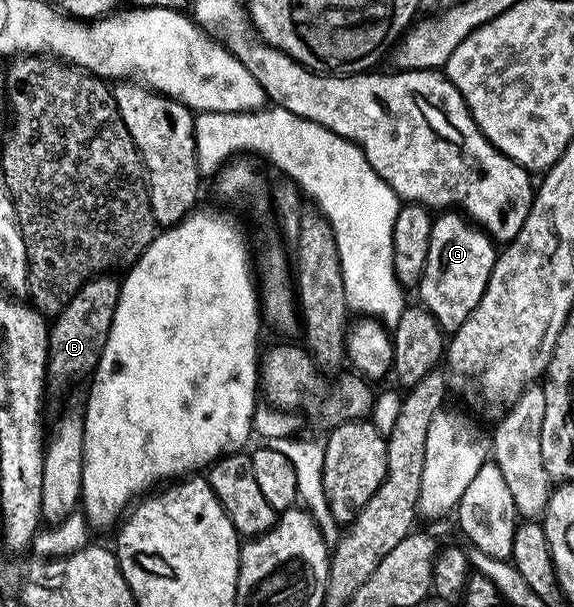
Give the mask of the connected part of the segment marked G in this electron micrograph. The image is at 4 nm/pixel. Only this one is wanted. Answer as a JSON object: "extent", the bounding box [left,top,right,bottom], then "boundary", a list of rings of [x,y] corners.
{"extent":[419,210,498,334],"boundary":[[[445,210],[434,219],[431,226],[431,246],[427,246],[427,266],[421,275],[419,285],[420,303],[439,322],[442,332],[452,334],[467,322],[467,318],[479,306],[483,294],[487,290],[487,282],[491,278],[491,270],[495,266],[498,249],[487,233],[481,231],[468,216],[457,210]]]}

